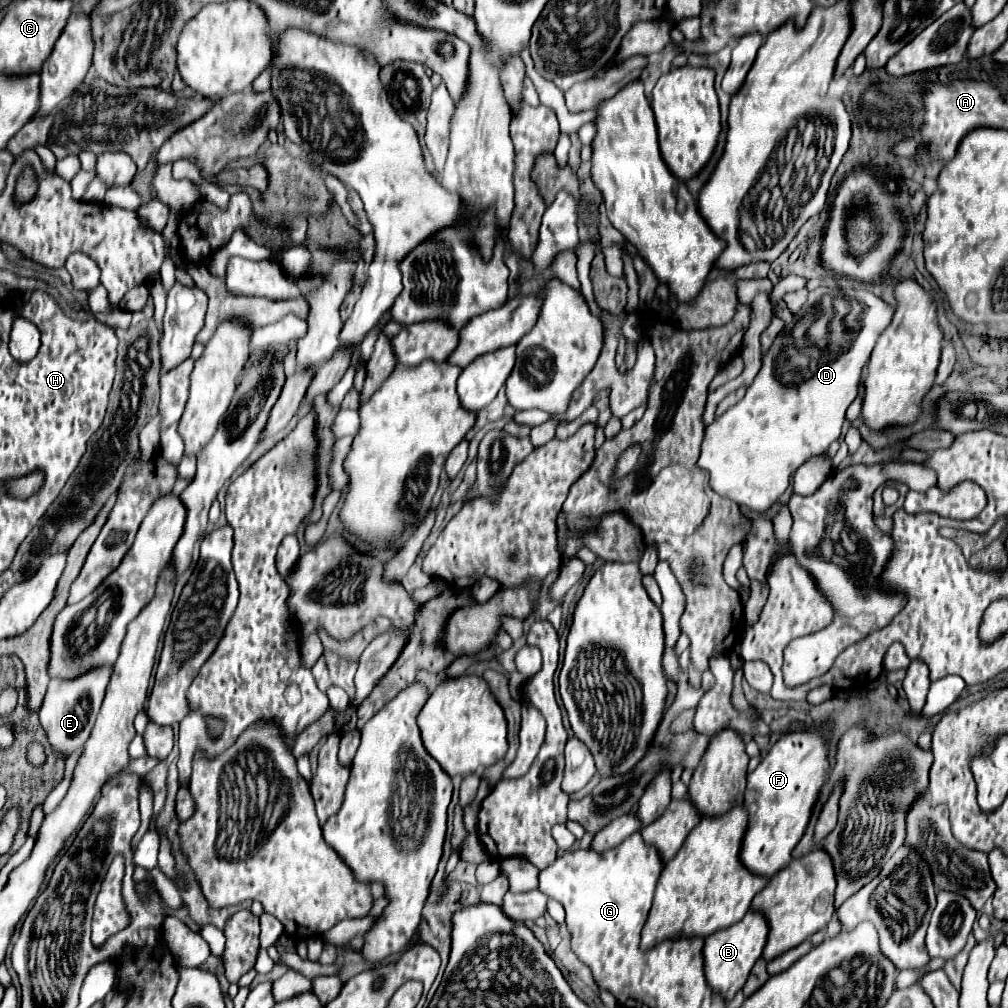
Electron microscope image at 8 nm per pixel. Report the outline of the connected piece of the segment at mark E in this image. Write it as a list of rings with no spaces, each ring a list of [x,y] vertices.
[[[95,667],[73,681],[53,679],[49,683],[45,701],[39,709],[39,721],[41,721],[41,727],[47,731],[47,739],[49,739],[51,747],[57,753],[69,757],[79,747],[83,747],[85,741],[89,739],[95,717],[99,713],[99,707],[101,707],[101,701],[105,695],[105,687],[111,677],[111,671],[113,671],[113,667]]]

